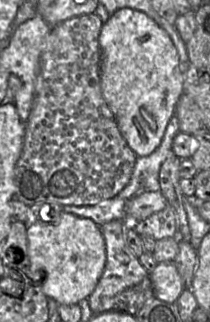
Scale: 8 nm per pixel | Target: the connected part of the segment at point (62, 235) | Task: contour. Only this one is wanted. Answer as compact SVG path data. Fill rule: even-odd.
M63 211L53 222L32 222L27 227L27 240L30 270L42 273L42 290L47 297L72 305L92 294L106 263L104 238L94 221Z

